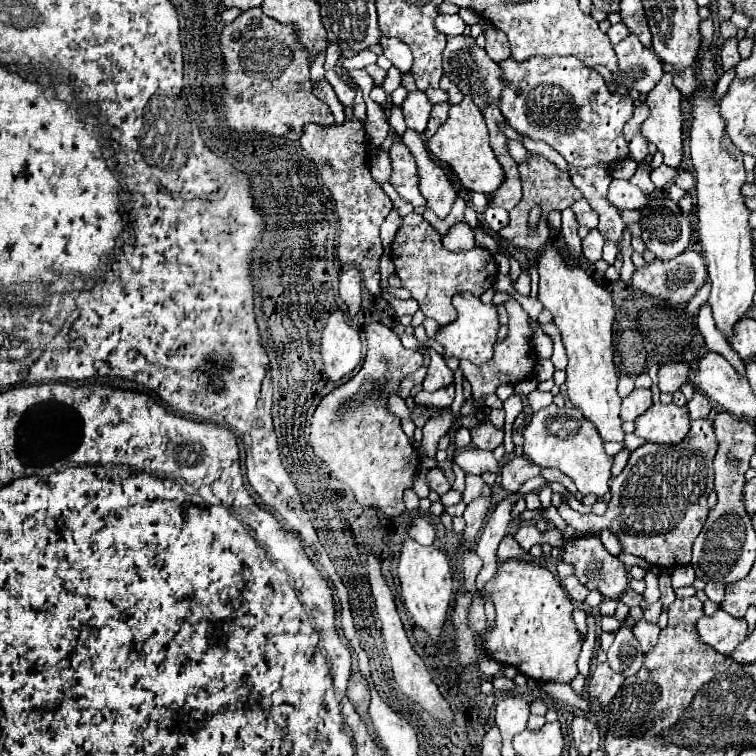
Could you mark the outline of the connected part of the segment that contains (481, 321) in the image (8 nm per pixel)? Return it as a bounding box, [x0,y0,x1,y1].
[437,293,499,365]

